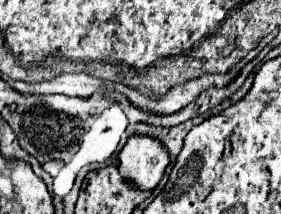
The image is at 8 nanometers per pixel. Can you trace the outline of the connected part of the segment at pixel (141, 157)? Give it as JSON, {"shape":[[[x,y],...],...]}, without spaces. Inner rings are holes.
{"shape":[[[133,134],[119,152],[119,168],[123,178],[143,190],[151,190],[163,178],[169,166],[167,146],[153,136]]]}

